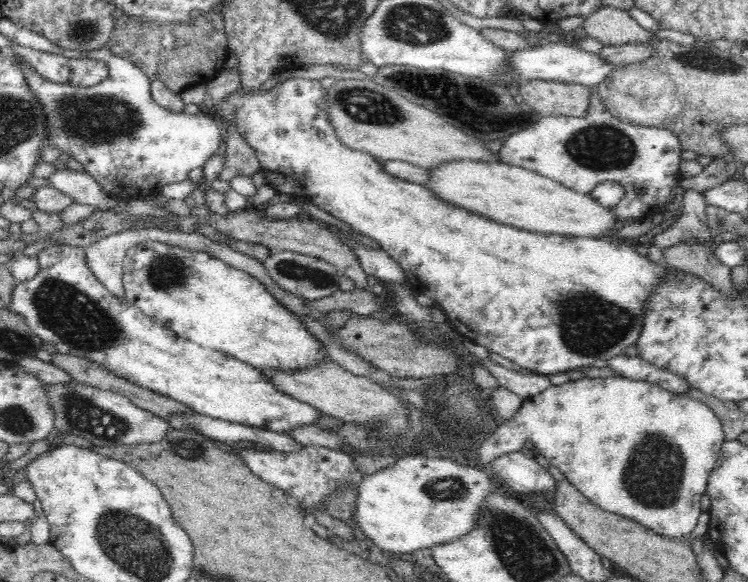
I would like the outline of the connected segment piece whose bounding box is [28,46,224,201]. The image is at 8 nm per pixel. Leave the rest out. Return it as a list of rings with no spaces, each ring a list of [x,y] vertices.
[[[107,46],[99,48],[98,50],[92,50],[92,52],[90,52],[90,58],[104,60],[104,63],[108,65],[108,76],[102,82],[94,84],[93,87],[74,86],[68,83],[54,83],[48,80],[46,82],[46,79],[44,79],[44,82],[28,82],[28,86],[37,100],[39,100],[45,117],[47,118],[45,120],[47,130],[45,146],[54,146],[60,149],[62,153],[68,154],[72,159],[82,164],[84,171],[90,174],[98,184],[102,185],[104,193],[116,200],[125,201],[133,198],[144,198],[146,195],[153,196],[170,184],[188,181],[188,174],[190,174],[192,170],[200,167],[203,168],[204,164],[214,156],[214,153],[219,152],[220,139],[222,138],[221,134],[224,131],[220,129],[220,127],[218,128],[213,117],[207,115],[207,111],[199,110],[196,114],[179,113],[156,104],[151,95],[151,78],[146,76],[131,60],[114,54]]]

